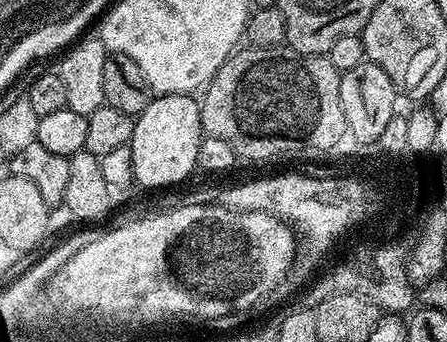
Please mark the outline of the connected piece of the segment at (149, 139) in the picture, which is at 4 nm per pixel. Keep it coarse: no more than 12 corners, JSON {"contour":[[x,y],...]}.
{"contour":[[154,96],[128,143],[133,180],[177,185],[197,169],[201,102]]}

